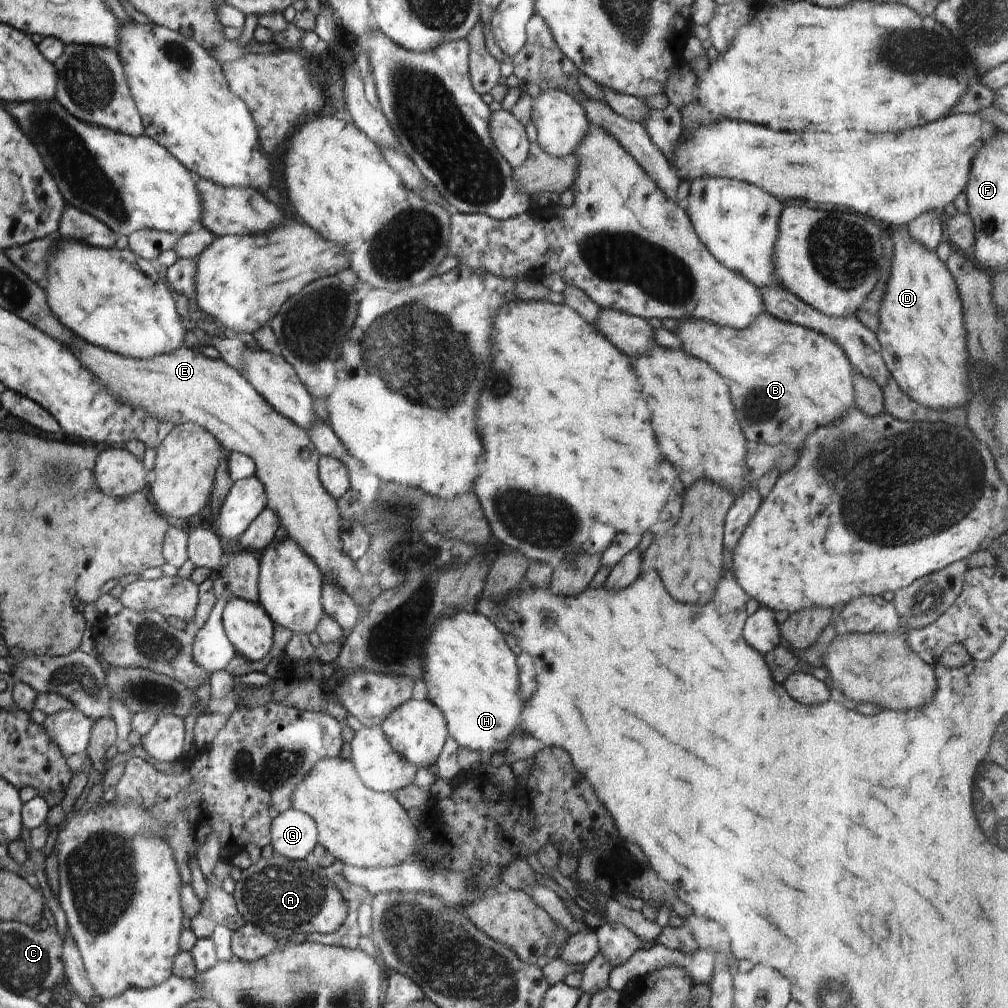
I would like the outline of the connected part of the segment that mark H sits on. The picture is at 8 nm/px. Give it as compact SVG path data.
M458 611L451 617L440 617L434 621L432 628L428 631L428 640L424 647L424 658L423 658L423 678L422 682L426 684L428 700L432 701L444 715L447 731L449 736L452 737L459 746L469 748L470 750L476 750L476 752L495 752L500 746L499 742L508 740L511 732L523 722L523 708L524 701L519 697L519 674L516 666L516 659L512 651L510 650L509 644L504 639L504 633L498 628L489 618L486 618L483 614L477 611L471 613L466 611Z

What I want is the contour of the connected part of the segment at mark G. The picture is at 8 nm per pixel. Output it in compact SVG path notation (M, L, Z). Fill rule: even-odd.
M292 808L272 819L270 832L273 852L290 860L305 859L319 842L313 819Z

